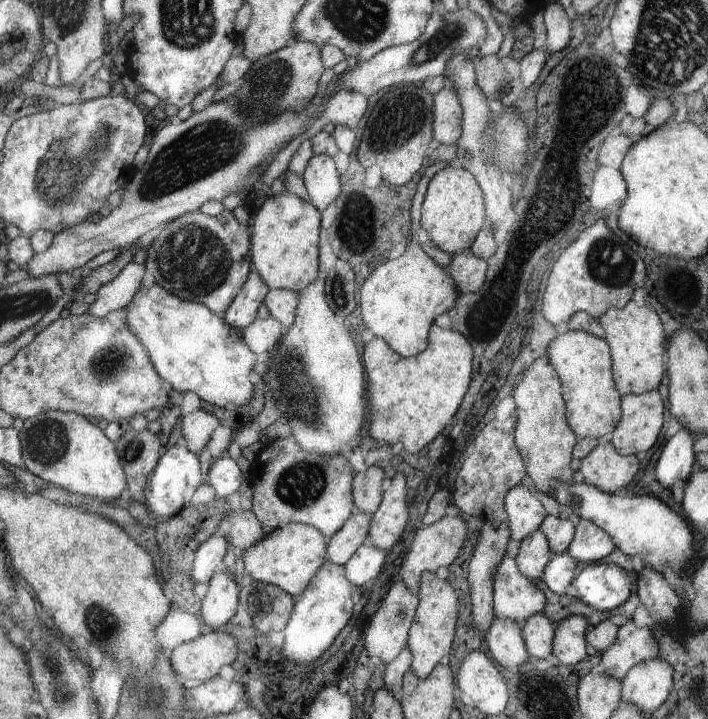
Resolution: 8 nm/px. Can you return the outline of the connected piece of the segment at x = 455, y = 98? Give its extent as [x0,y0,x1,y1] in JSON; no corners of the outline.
[435,82,465,144]

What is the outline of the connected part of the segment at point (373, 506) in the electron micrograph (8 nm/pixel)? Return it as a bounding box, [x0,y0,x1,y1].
[353,466,385,514]

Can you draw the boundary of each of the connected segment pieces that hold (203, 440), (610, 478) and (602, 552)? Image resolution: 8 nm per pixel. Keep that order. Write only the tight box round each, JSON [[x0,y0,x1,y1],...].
[[183,410,221,454],[579,440,639,494],[567,520,613,562]]

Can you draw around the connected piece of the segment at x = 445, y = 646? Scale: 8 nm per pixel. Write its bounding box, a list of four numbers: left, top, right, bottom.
[385,572,459,696]

